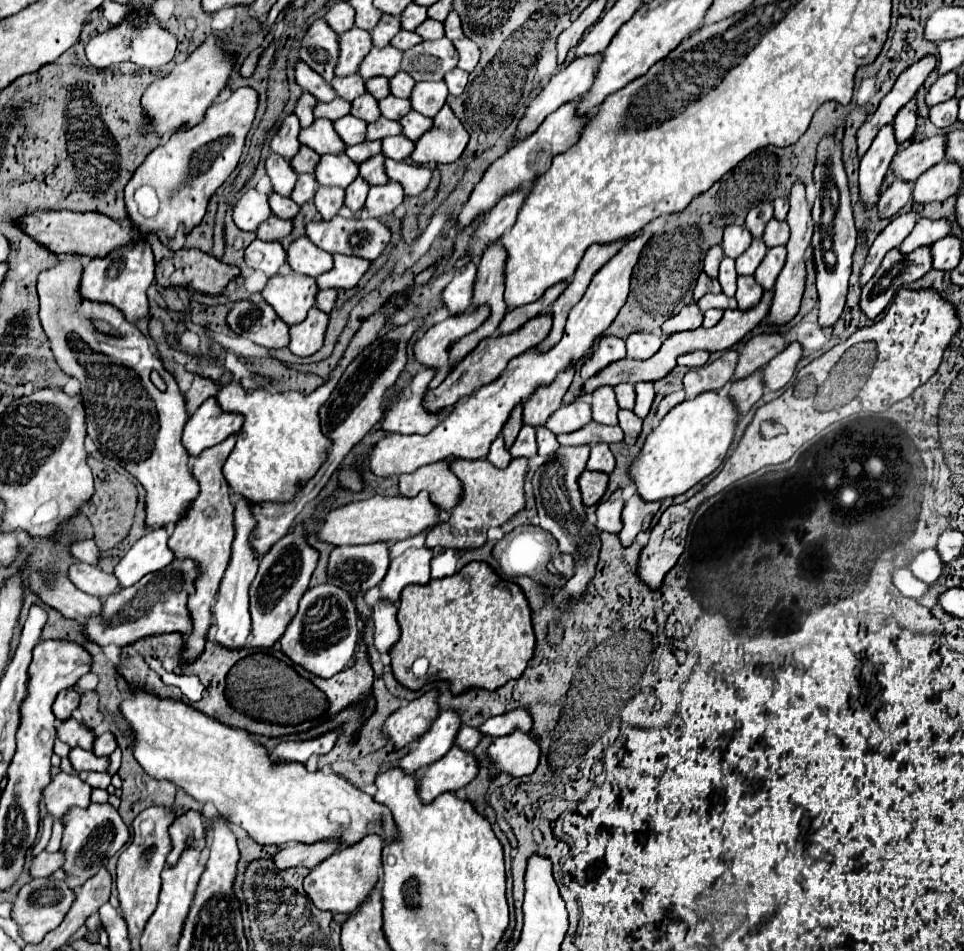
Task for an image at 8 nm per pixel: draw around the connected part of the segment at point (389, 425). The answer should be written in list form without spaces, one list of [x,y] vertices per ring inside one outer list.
[[[422,369],[414,375],[414,379],[398,391],[394,401],[388,405],[384,419],[382,419],[382,431],[386,433],[430,433],[434,425],[438,425],[444,419],[446,411],[440,411],[436,415],[426,413],[422,407],[422,397],[426,393],[428,381],[434,377],[432,369]]]

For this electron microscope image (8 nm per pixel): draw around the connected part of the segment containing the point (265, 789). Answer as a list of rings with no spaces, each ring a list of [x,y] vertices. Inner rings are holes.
[[[132,687],[130,699],[120,703],[120,713],[134,737],[134,757],[150,777],[172,781],[200,803],[212,803],[260,845],[334,839],[340,847],[350,847],[368,835],[370,823],[382,841],[398,839],[390,811],[344,777],[310,773],[302,763],[274,765],[250,733],[220,725],[182,701],[160,699],[146,689]]]

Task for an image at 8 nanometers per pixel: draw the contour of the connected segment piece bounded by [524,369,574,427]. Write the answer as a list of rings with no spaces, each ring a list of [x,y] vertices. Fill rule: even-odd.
[[[564,369],[564,373],[560,373],[560,377],[552,381],[552,385],[542,385],[540,389],[536,389],[536,393],[532,393],[532,397],[528,397],[528,401],[524,403],[524,423],[534,427],[544,425],[546,417],[550,417],[562,405],[562,397],[570,387],[572,377],[574,369]]]

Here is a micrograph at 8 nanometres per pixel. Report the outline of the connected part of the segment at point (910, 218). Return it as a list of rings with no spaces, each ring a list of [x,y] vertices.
[[[904,213],[904,215],[898,215],[890,221],[890,225],[874,239],[870,251],[868,251],[868,257],[866,257],[866,265],[862,267],[860,271],[860,285],[864,285],[874,273],[876,269],[880,267],[884,255],[890,251],[890,249],[896,249],[900,245],[900,241],[904,241],[904,237],[908,237],[908,233],[912,231],[912,227],[916,225],[916,221],[920,219],[920,215],[916,213]]]

